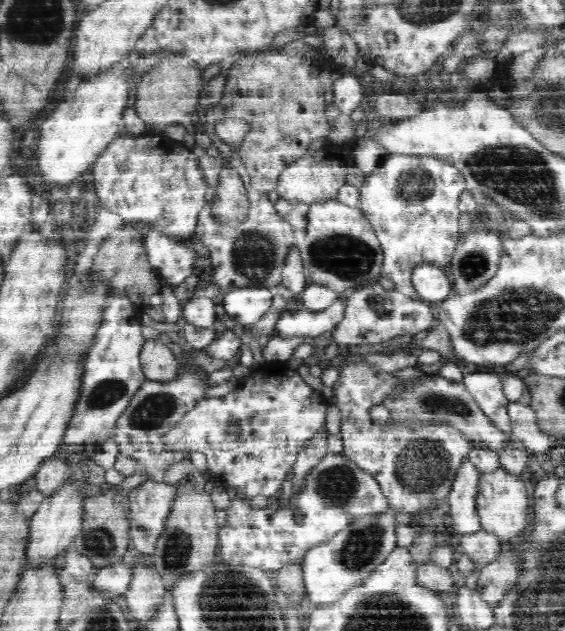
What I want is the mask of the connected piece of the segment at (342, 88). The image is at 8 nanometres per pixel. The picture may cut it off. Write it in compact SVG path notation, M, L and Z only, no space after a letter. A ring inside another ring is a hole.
M353 73L342 74L332 84L332 89L334 91L333 106L340 110L341 114L351 115L357 107L369 104L358 76Z

